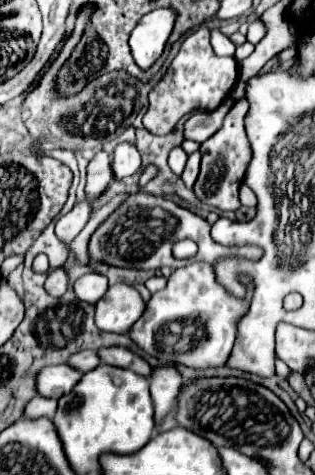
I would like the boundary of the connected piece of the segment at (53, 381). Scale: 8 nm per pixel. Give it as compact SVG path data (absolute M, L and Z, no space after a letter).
M67 364L59 366L47 366L35 376L35 390L39 396L45 398L61 398L65 396L81 378L81 374L75 368L69 368Z

